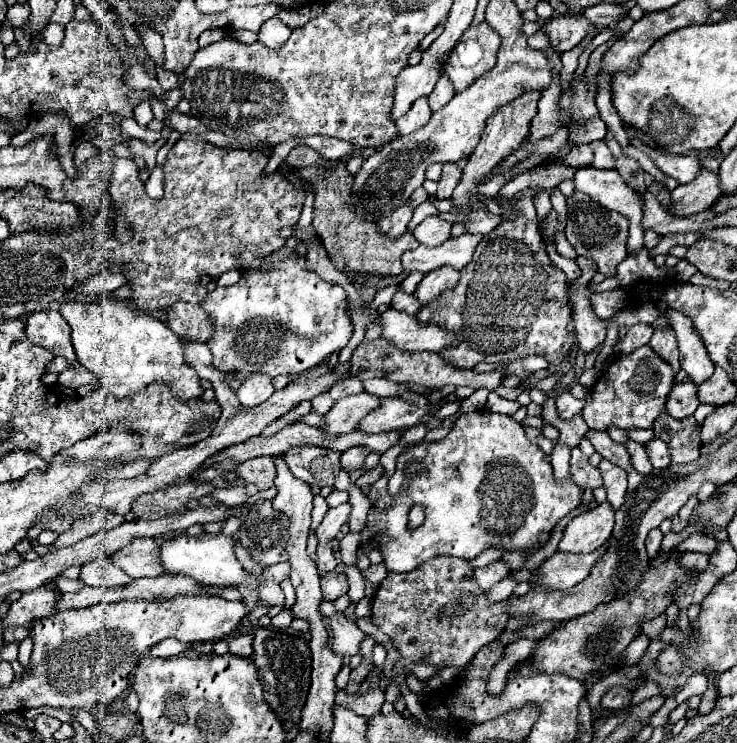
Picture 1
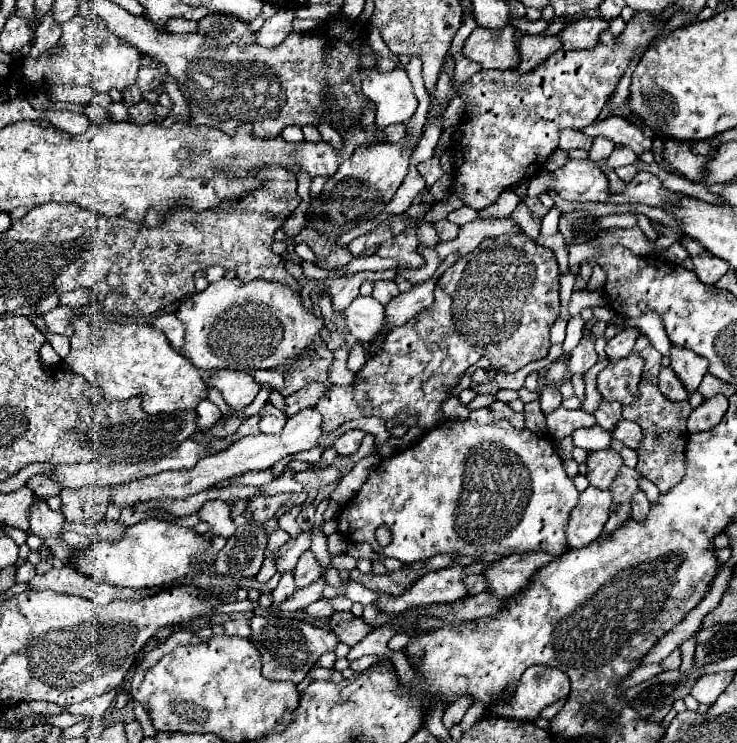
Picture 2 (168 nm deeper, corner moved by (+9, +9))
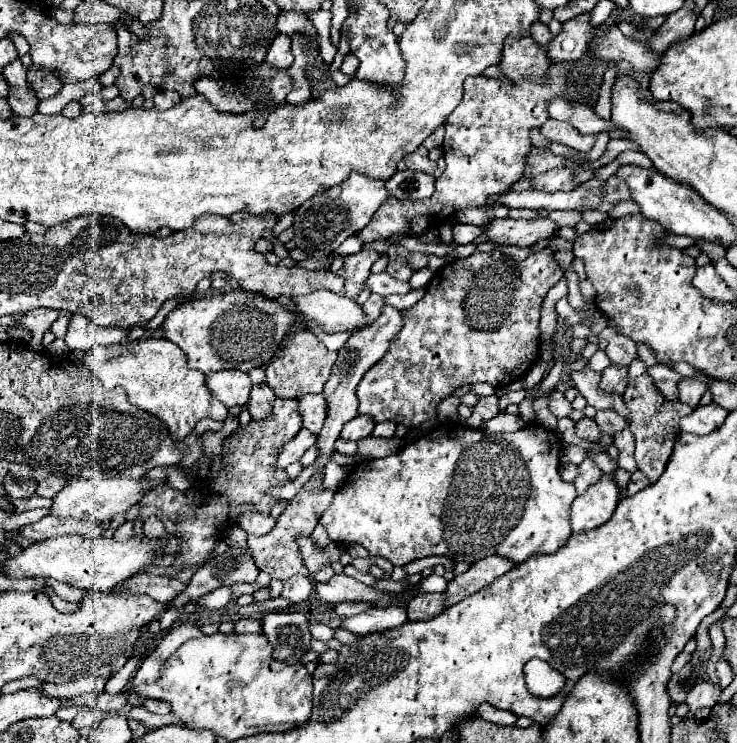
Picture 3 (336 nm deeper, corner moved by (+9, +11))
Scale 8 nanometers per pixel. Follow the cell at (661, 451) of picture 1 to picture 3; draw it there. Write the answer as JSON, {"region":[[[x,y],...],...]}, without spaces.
{"region":[[[612,409],[598,411],[594,421],[602,429],[602,433],[606,433],[606,435],[616,435],[618,431],[624,431],[624,427],[628,427],[624,417],[618,417],[618,413],[612,413]]]}

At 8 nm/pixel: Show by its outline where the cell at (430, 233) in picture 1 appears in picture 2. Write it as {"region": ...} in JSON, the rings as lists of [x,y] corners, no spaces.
{"region":[[[448,219],[436,223],[434,227],[436,227],[436,231],[438,231],[440,241],[450,241],[450,239],[456,239],[456,237],[458,237],[458,225],[450,223]]]}

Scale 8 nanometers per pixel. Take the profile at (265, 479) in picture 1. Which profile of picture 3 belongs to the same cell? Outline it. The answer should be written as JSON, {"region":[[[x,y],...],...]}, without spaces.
{"region":[[[110,477],[110,479],[78,479],[70,481],[56,497],[54,505],[50,507],[52,515],[60,517],[78,517],[78,519],[92,519],[92,521],[108,521],[118,513],[128,511],[134,503],[138,503],[152,485],[148,477],[132,479],[132,477]]]}

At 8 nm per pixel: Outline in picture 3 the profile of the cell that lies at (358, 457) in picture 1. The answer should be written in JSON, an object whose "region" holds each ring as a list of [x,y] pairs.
{"region":[[[358,415],[358,417],[354,417],[352,421],[348,421],[344,425],[340,439],[344,439],[344,441],[360,441],[360,439],[368,437],[372,433],[372,429],[374,429],[374,421],[370,417],[366,417],[366,415]]]}

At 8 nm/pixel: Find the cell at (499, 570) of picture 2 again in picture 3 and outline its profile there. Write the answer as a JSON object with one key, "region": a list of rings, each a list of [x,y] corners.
{"region":[[[492,555],[486,559],[476,561],[466,573],[456,575],[450,583],[448,589],[444,593],[448,607],[456,605],[458,601],[462,601],[464,597],[470,597],[474,593],[478,593],[480,589],[492,585],[492,581],[496,577],[502,577],[504,573],[508,573],[512,567],[516,567],[516,563],[512,559],[500,557],[500,555]]]}

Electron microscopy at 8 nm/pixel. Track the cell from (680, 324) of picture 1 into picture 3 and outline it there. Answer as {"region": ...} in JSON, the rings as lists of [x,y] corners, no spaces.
{"region":[[[696,369],[696,375],[694,375],[694,377],[684,377],[684,379],[680,381],[680,385],[678,385],[680,401],[682,401],[682,403],[690,403],[692,407],[696,407],[698,401],[700,401],[700,397],[702,397],[704,391],[708,389],[706,379],[708,379],[708,375],[706,375],[706,373],[700,373],[698,369]]]}

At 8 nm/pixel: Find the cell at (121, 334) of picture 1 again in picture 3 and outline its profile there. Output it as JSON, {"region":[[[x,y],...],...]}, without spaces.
{"region":[[[138,339],[128,343],[128,353],[124,355],[100,361],[88,359],[86,355],[78,361],[90,365],[106,389],[112,389],[116,385],[124,387],[130,403],[162,419],[176,441],[182,441],[188,433],[192,433],[200,419],[224,421],[229,415],[229,409],[212,397],[212,393],[208,393],[204,373],[188,369],[184,351],[180,351],[180,347],[168,339]]]}

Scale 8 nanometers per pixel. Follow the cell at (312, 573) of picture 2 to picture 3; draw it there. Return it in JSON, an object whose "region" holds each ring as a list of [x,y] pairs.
{"region":[[[302,573],[296,577],[290,577],[288,581],[284,581],[284,589],[282,589],[282,597],[290,599],[292,603],[302,603],[308,599],[312,591],[312,581],[310,577],[304,577]]]}

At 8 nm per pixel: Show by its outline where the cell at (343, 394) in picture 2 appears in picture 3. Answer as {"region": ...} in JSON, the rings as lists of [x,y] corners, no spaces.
{"region":[[[318,393],[318,395],[304,395],[300,397],[300,415],[304,419],[304,427],[318,435],[320,429],[324,427],[324,421],[326,421],[326,397],[324,393]]]}

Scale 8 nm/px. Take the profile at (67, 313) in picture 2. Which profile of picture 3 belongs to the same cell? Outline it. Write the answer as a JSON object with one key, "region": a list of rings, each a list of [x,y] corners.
{"region":[[[70,315],[70,323],[68,323],[68,331],[66,331],[66,345],[72,351],[86,351],[94,345],[114,345],[120,343],[122,339],[126,339],[126,329],[118,329],[118,327],[100,327],[94,321],[88,321],[88,317],[84,315]]]}

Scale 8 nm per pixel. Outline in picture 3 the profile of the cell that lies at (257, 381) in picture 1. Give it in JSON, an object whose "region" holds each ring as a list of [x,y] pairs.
{"region":[[[242,371],[208,373],[206,385],[212,391],[212,395],[228,407],[246,405],[248,397],[250,397],[250,391],[252,391],[252,381]]]}

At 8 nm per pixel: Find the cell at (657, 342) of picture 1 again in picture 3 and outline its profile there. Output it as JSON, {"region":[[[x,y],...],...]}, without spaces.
{"region":[[[636,357],[636,361],[632,361],[632,365],[628,367],[628,387],[622,399],[630,411],[630,431],[636,437],[636,465],[654,483],[664,473],[670,453],[674,449],[676,437],[680,435],[678,421],[684,415],[692,413],[692,407],[684,405],[682,401],[668,401],[654,387],[654,381],[646,373],[648,373],[648,367],[644,365],[640,357]]]}

